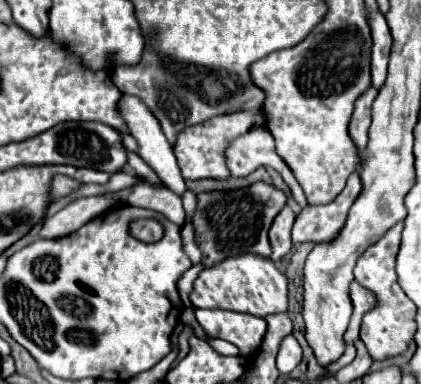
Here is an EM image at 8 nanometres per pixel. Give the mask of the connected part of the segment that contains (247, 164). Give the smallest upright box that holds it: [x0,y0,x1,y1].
[224,127,308,208]

